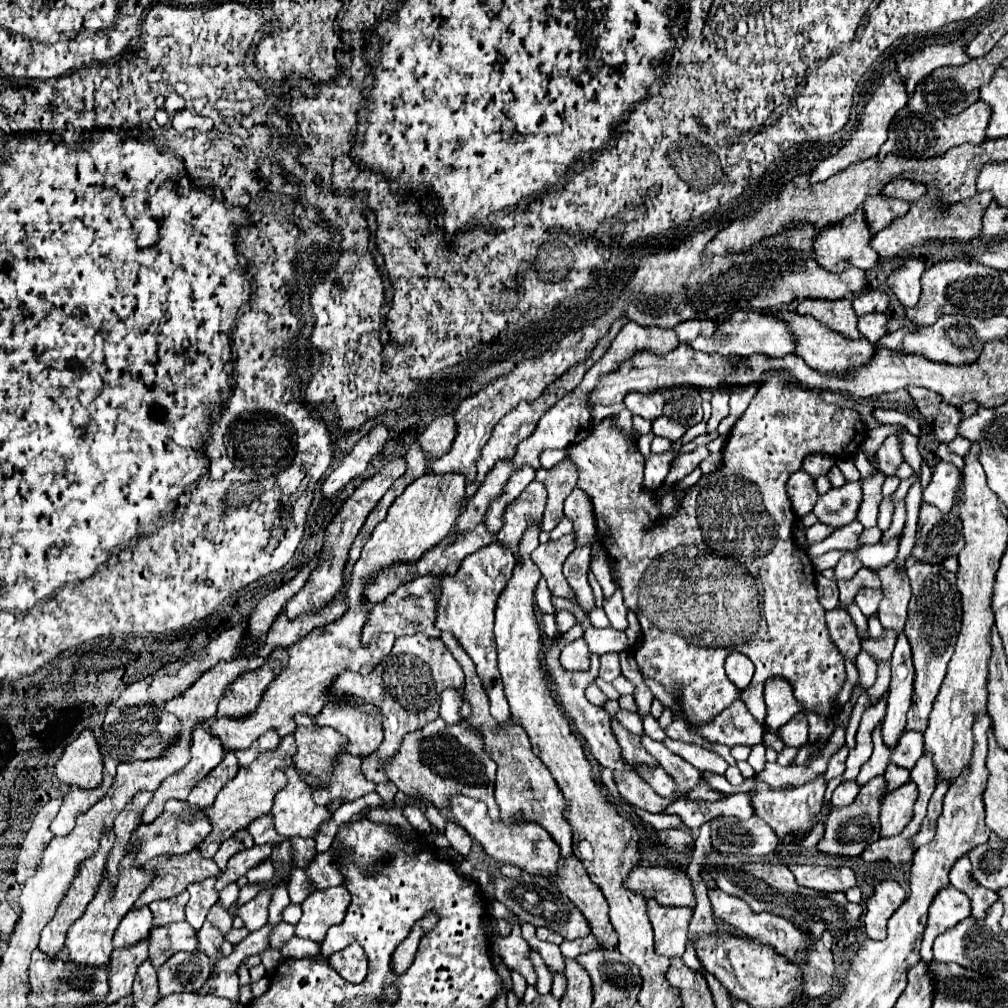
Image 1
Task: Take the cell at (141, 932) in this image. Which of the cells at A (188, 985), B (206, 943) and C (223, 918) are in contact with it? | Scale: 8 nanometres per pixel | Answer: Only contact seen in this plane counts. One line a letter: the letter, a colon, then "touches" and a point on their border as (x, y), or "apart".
A: apart
B: apart
C: apart

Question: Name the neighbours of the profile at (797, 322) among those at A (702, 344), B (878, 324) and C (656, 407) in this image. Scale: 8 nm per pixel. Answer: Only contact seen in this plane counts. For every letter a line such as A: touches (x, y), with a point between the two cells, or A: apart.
A: touches (787, 329)
B: touches (868, 340)
C: apart

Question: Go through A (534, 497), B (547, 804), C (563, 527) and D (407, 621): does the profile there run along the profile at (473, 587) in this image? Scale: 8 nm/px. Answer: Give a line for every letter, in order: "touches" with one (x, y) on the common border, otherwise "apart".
A: touches (508, 548)
B: touches (479, 677)
C: apart
D: touches (437, 601)

